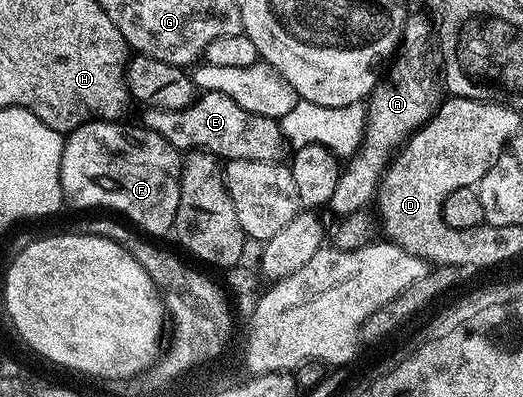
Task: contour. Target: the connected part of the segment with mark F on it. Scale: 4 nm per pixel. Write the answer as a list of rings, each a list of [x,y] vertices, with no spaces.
[[[95,120],[65,135],[60,160],[65,201],[74,206],[107,206],[107,211],[131,218],[126,220],[147,235],[169,235],[180,204],[183,155],[145,125],[122,125],[126,124]]]

